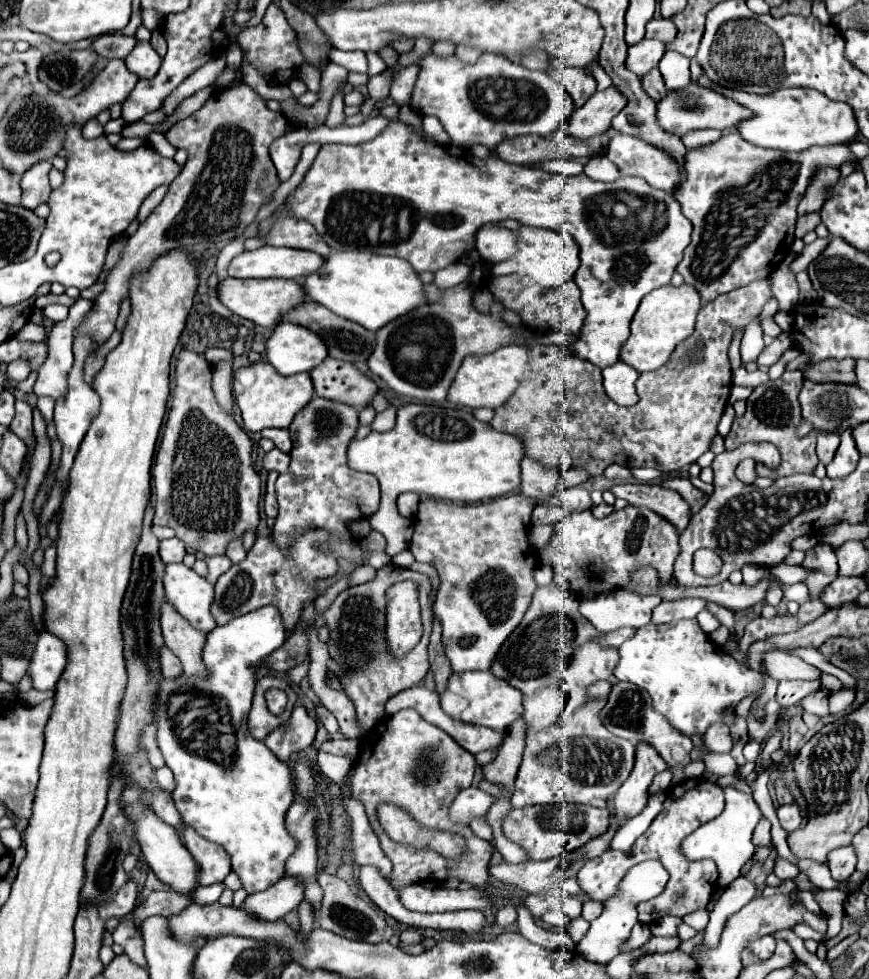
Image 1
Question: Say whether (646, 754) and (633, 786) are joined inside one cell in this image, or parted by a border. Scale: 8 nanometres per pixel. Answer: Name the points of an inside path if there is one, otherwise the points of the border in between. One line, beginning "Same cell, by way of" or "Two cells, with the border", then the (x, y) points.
Same cell, by way of (640, 770)

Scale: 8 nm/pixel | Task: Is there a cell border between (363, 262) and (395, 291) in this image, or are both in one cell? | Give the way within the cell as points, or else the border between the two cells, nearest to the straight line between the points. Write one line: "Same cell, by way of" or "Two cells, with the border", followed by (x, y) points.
Same cell, by way of (378, 279)

